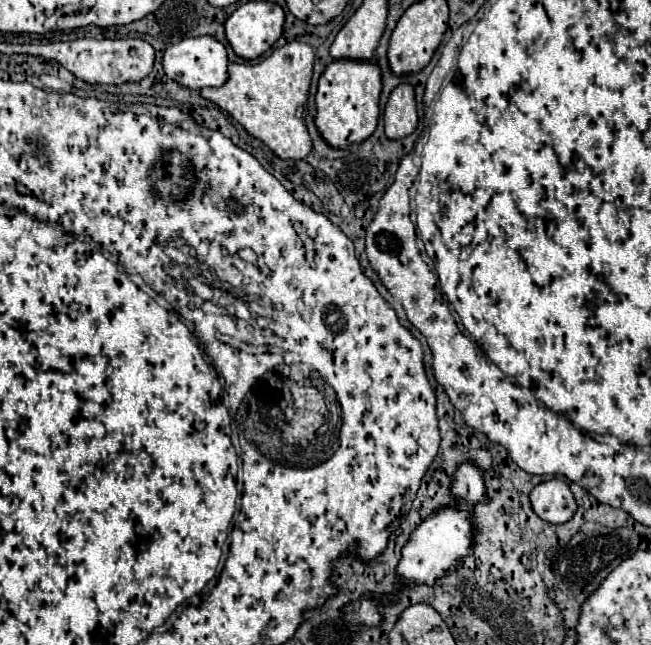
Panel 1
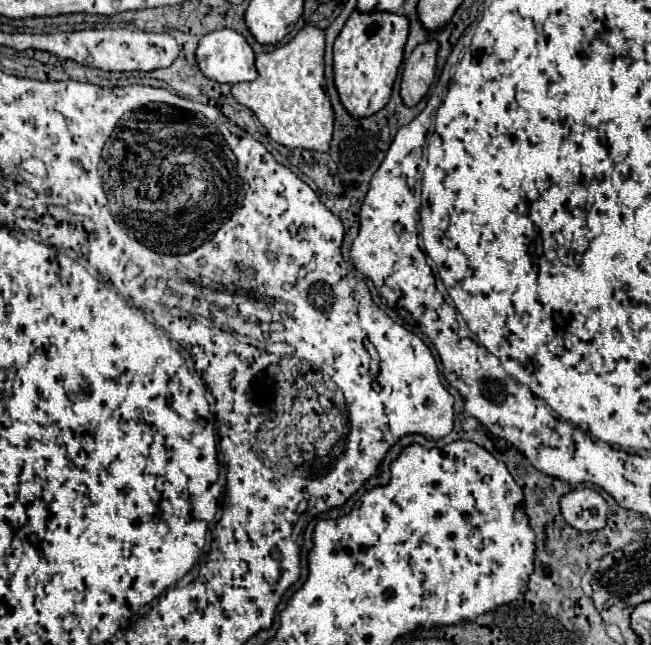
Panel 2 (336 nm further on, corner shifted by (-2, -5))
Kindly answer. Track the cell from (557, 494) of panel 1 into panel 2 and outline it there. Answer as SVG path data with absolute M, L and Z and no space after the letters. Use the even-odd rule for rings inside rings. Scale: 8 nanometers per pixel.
M574 489L562 497L562 515L578 531L598 531L606 527L608 505L594 489Z

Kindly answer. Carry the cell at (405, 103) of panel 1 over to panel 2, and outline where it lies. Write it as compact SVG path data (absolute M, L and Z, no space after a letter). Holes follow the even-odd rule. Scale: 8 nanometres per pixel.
M426 41L420 43L410 57L404 61L402 69L402 85L400 95L406 105L416 105L430 89L434 77L436 77L436 53L438 53L438 41Z

